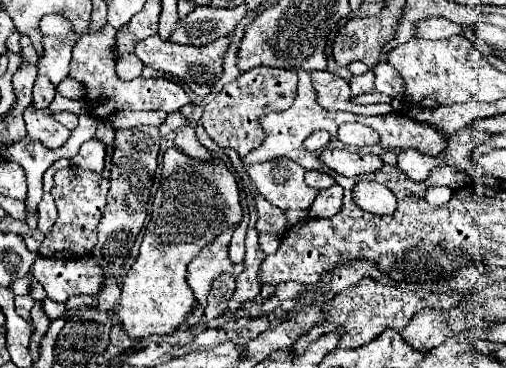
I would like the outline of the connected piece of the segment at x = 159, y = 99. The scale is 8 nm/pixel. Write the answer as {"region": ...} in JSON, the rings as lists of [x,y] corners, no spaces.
{"region":[[[106,25],[100,33],[84,35],[74,47],[74,57],[70,63],[70,77],[78,79],[86,87],[86,105],[88,113],[96,119],[106,119],[108,115],[124,109],[162,109],[164,113],[174,113],[182,105],[190,103],[190,97],[184,93],[184,89],[168,79],[134,79],[134,81],[118,81],[114,77],[114,39],[116,39],[116,29]]]}

